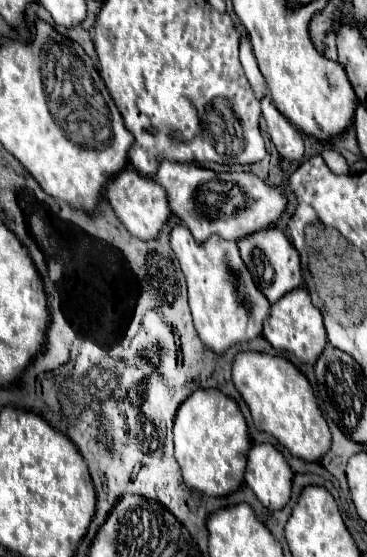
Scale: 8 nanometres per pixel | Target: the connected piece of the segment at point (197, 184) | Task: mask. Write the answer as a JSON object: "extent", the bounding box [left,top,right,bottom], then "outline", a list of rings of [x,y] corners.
{"extent":[154,158,288,244],"outline":[[[164,158],[154,180],[166,188],[172,214],[176,214],[190,228],[198,244],[204,244],[212,234],[226,240],[240,240],[270,228],[288,204],[284,194],[280,194],[274,186],[268,186],[252,172],[214,172]]]}

